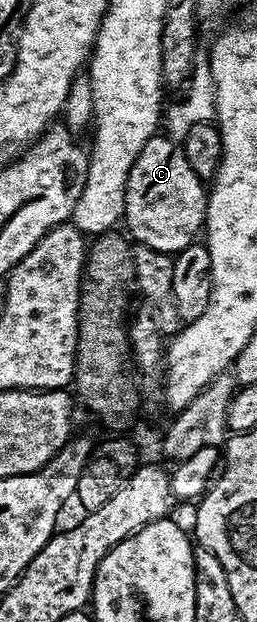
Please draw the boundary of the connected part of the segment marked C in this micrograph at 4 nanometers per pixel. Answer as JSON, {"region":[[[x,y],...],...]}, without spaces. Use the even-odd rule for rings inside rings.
{"region":[[[156,134],[140,150],[126,183],[126,215],[124,224],[130,227],[129,235],[143,248],[157,252],[177,254],[199,239],[206,223],[208,188],[204,180],[192,170],[183,145],[166,134]]]}

